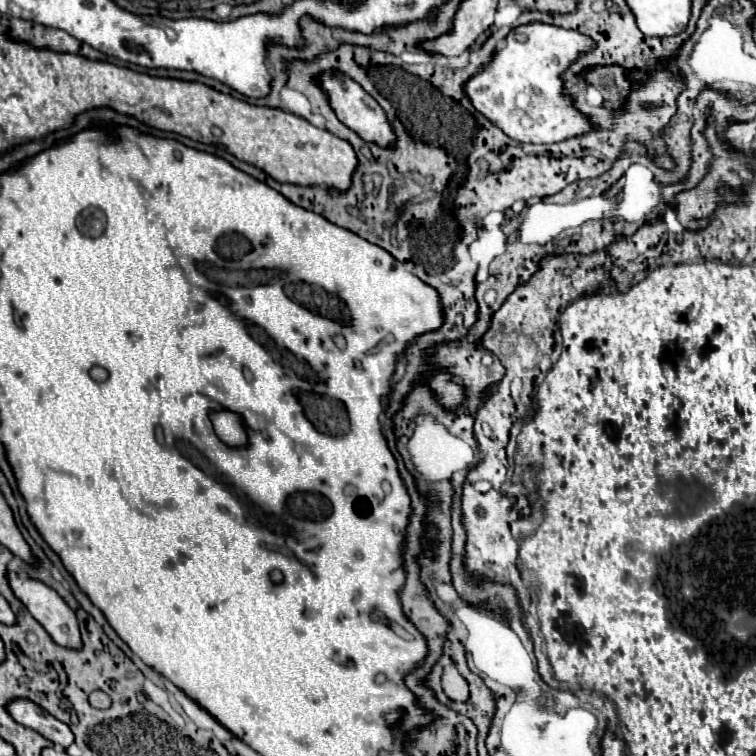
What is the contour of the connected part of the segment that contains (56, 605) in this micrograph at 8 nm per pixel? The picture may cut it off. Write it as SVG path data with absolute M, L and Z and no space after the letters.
M12 570L6 572L6 580L16 598L46 628L56 644L64 648L80 648L78 620L52 588L34 578L20 578Z

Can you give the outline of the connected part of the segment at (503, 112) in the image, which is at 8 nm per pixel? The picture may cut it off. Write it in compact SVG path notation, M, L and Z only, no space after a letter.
M530 22L522 24L518 28L512 28L510 34L504 40L504 48L496 48L488 64L484 64L482 72L474 74L464 82L464 94L470 100L470 104L494 126L498 126L506 136L518 142L532 142L532 144L552 144L560 142L578 134L584 134L590 130L590 124L580 112L574 110L572 98L562 94L562 78L560 74L566 70L566 66L578 58L578 54L588 52L594 48L594 42L574 30L566 30L554 24L544 22Z

